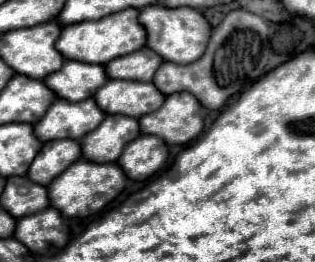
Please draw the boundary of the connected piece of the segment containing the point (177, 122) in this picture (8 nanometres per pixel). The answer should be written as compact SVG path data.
M191 93L167 95L167 101L155 113L139 119L141 133L157 135L169 145L183 145L203 131L201 103Z

